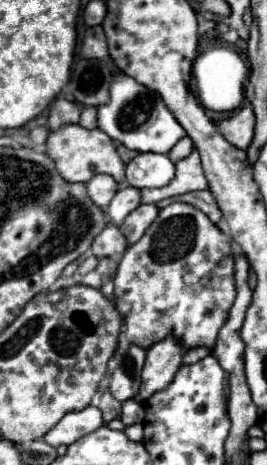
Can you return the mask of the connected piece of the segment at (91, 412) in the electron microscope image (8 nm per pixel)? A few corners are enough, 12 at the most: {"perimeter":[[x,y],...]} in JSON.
{"perimeter":[[94,406],[66,414],[44,440],[58,448],[100,428]]}

